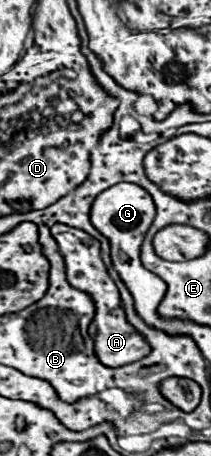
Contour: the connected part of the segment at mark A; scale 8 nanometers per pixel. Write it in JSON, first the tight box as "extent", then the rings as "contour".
{"extent":[51,223,151,369],"contour":[[[61,223],[51,227],[51,235],[63,253],[69,285],[73,289],[87,293],[95,301],[95,317],[91,321],[89,335],[95,341],[95,355],[99,357],[99,361],[103,361],[103,365],[115,369],[119,365],[129,365],[129,363],[143,359],[151,349],[149,349],[147,341],[125,319],[117,285],[109,277],[109,273],[101,261],[101,255],[99,255],[99,241],[95,241],[91,235],[87,235],[81,229],[73,229],[73,227],[67,227]]]}

